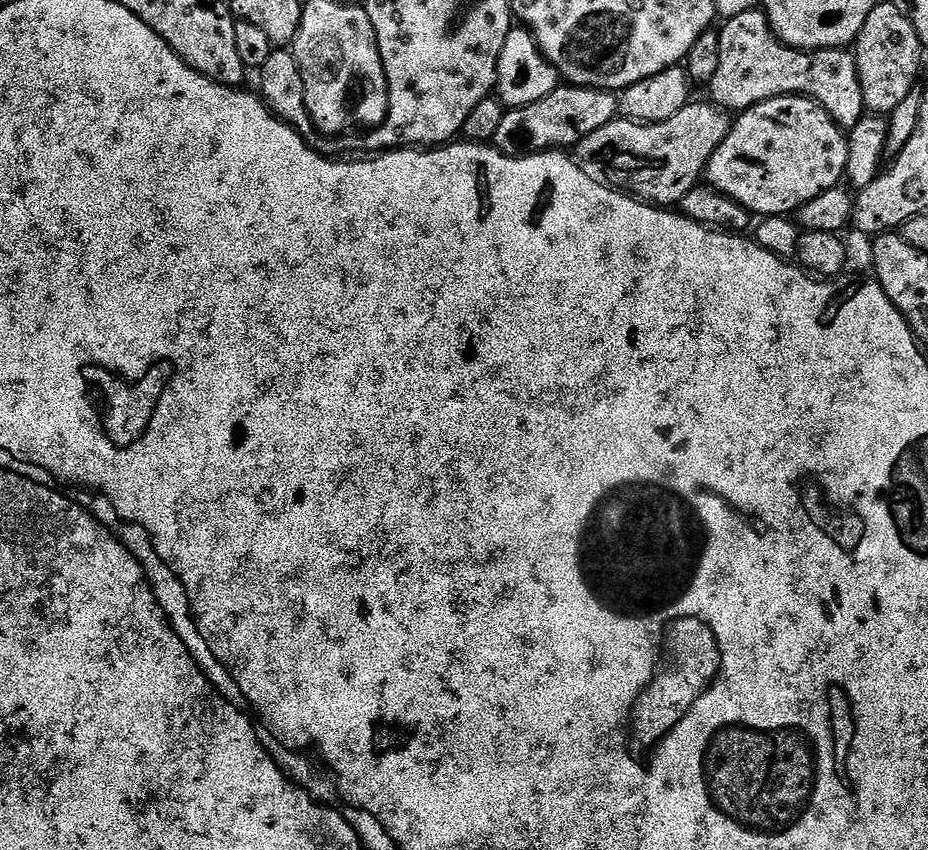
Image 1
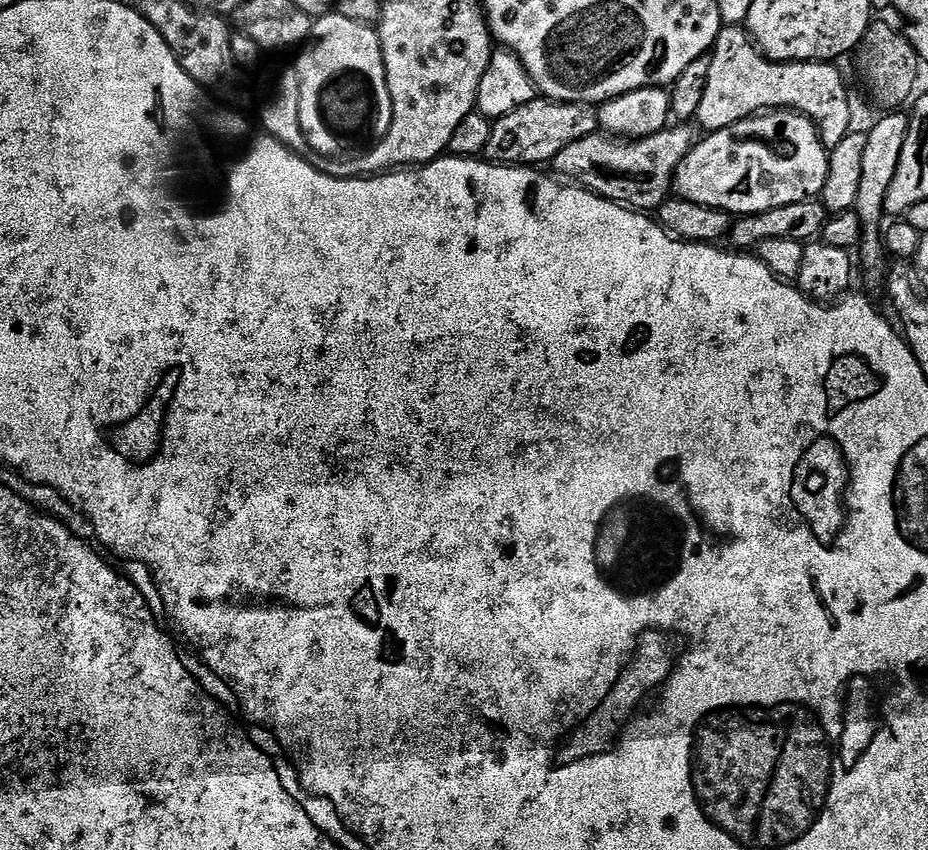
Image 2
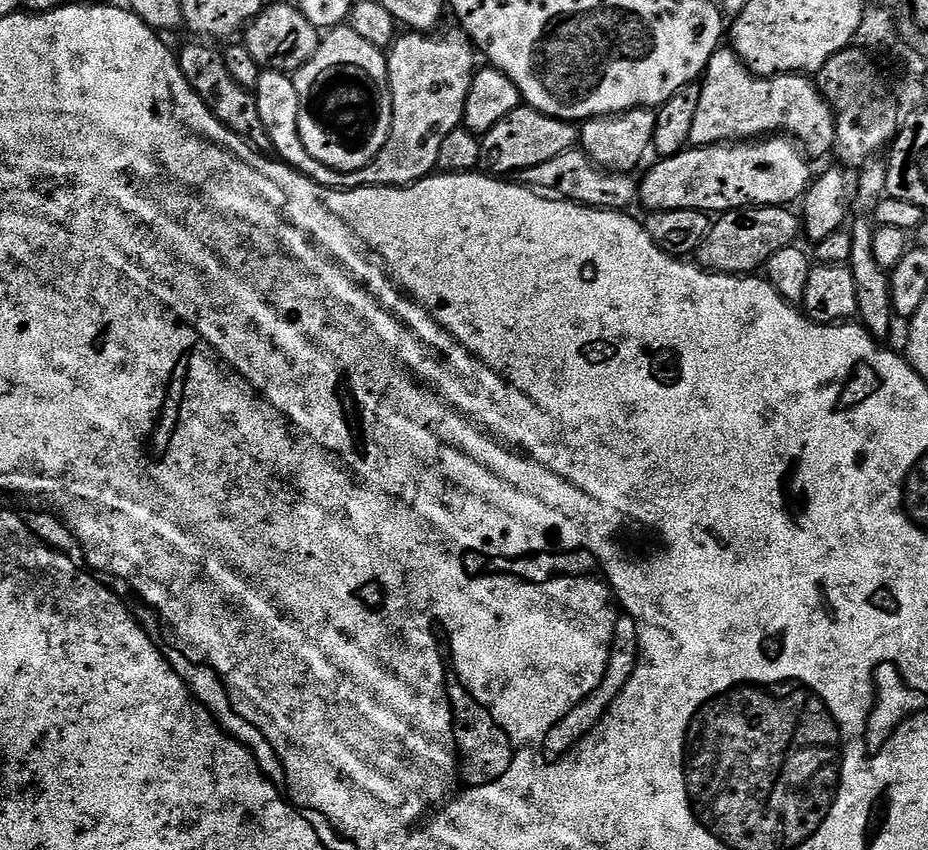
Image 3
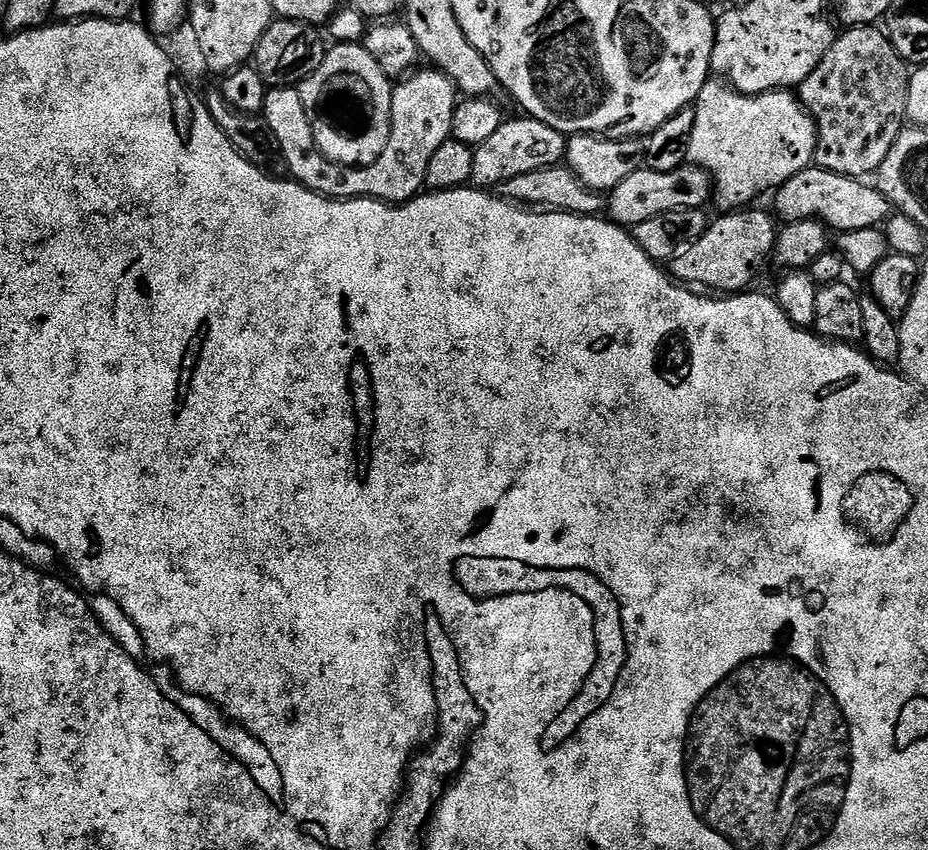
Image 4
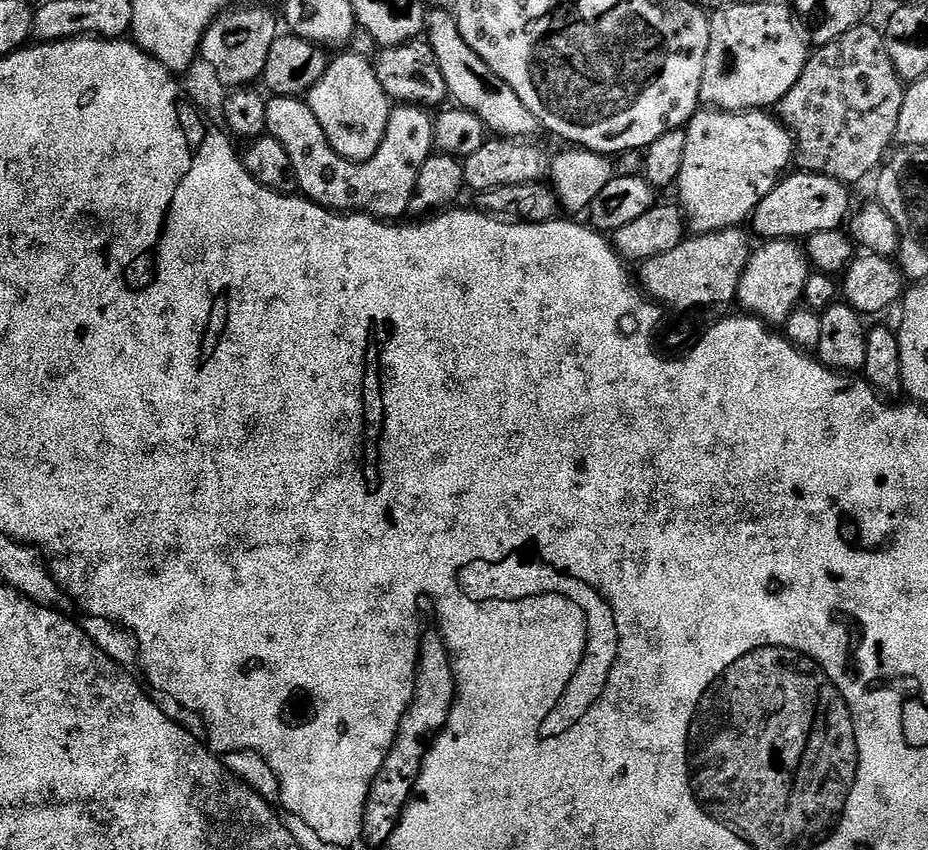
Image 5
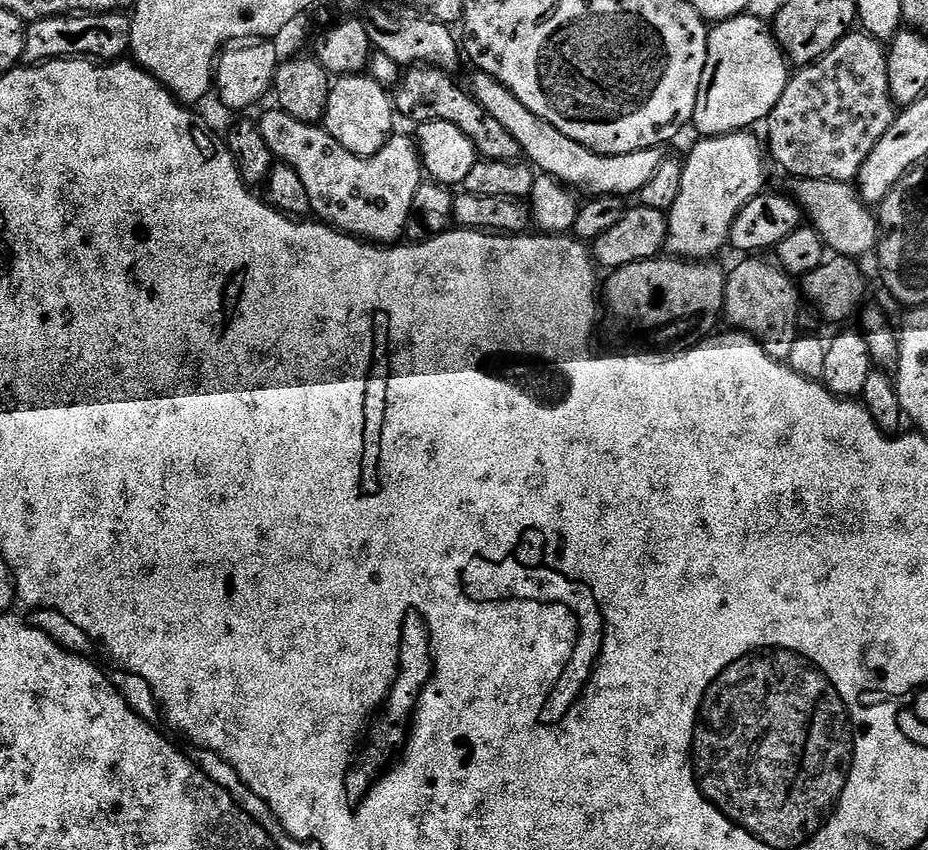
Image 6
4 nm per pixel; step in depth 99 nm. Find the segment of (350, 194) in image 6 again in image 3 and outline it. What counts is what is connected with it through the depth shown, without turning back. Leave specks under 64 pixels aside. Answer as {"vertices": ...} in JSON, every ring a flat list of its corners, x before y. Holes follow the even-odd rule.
{"vertices":[[452,26,449,32,441,31,439,34,425,34,422,32,405,31,395,37,394,43,387,53,388,57,388,87,392,90,392,125,388,141,383,150,369,162,360,172,335,172,330,166,322,166,318,158,313,158,310,150,302,143,298,134,298,90,295,79,286,72,261,71,255,86,256,101,258,102,258,115,262,117,262,126,266,126,266,134,272,143,271,151,277,152,279,159,293,168,295,172,302,173,306,178,318,182,327,188,367,188,369,186,387,186,389,188,404,188,437,171,438,153,442,142,464,122,464,107,466,94,470,94,470,82,477,71,478,52,464,29]]}

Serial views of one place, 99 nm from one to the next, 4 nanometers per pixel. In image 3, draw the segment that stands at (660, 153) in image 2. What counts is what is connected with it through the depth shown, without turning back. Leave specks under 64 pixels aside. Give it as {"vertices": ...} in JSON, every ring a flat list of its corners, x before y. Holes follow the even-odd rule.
{"vertices":[[573,150,542,162,542,166,527,168,519,173,519,183,525,188,535,188,553,198,569,200,575,204,585,204,587,208,607,208,609,210,628,210,638,200,638,180,632,174,617,174,597,168,582,150]]}

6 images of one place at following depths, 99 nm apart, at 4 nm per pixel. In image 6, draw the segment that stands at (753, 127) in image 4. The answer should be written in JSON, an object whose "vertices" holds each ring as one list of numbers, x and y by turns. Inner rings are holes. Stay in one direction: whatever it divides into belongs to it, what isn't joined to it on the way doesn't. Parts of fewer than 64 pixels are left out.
{"vertices":[[751,131,731,132,725,136,709,136,707,138,697,139,697,144,693,146,692,153,689,154,688,160,683,161,684,169,682,170,682,191,678,193,678,202,674,202,674,206,668,209,666,215,668,218,668,242,667,251,677,258,686,260,703,260,716,258,723,248,728,244,728,235,730,234,730,226,734,226,734,218,738,218,738,210,742,210,742,206,746,206,746,202,750,202,754,197,761,195,765,191,764,188,764,156,766,160,766,148,760,140]]}

